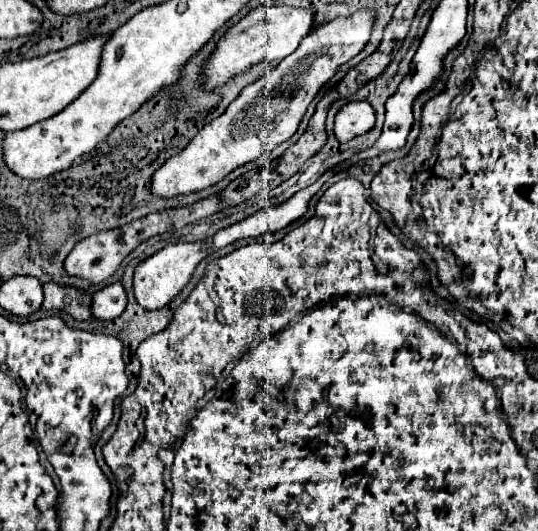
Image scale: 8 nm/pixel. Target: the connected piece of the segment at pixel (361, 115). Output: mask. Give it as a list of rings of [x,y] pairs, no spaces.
[[[352,101],[346,107],[340,109],[336,115],[334,133],[336,139],[346,143],[358,135],[368,133],[376,125],[376,113],[374,107],[368,101]]]

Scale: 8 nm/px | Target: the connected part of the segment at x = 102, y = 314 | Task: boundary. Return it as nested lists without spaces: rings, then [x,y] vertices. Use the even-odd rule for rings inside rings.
[[[112,283],[94,295],[92,313],[96,319],[116,319],[124,313],[128,305],[128,297],[122,283]]]

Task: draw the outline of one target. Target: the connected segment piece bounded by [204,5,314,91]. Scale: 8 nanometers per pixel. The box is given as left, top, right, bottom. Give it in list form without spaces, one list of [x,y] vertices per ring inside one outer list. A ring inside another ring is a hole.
[[[272,5],[272,7],[256,7],[246,17],[242,17],[236,25],[232,25],[226,35],[216,45],[216,51],[206,61],[206,91],[218,85],[224,85],[234,75],[250,69],[252,65],[264,59],[284,59],[294,53],[300,41],[310,33],[314,25],[314,9],[312,7],[290,7],[290,5]]]

